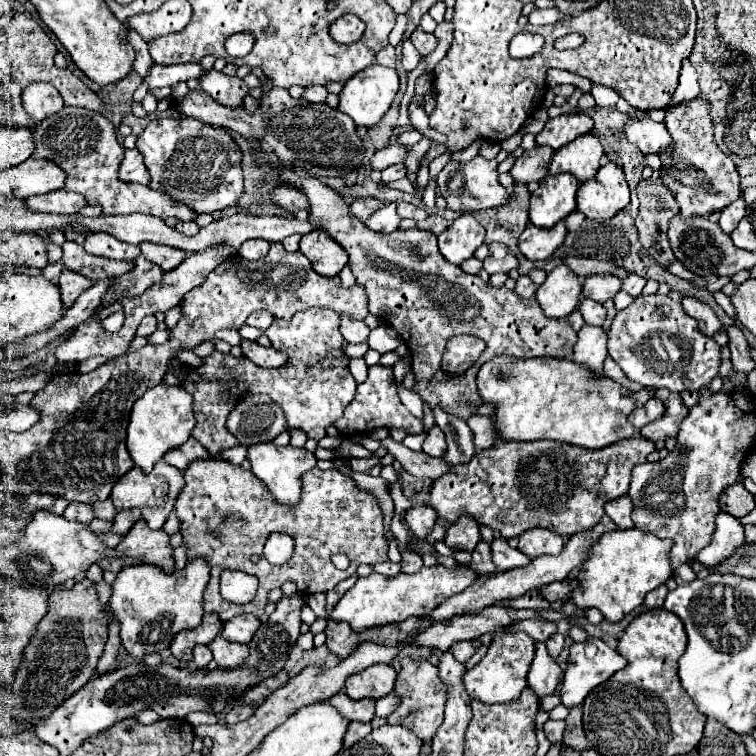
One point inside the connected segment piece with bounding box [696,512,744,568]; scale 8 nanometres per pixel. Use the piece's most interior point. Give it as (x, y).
(729, 534)

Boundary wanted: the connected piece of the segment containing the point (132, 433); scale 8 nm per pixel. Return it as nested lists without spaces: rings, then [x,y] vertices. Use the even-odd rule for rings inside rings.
[[[158,384],[154,388],[148,388],[148,392],[136,400],[130,424],[128,424],[128,452],[132,460],[144,470],[150,472],[154,464],[172,448],[178,448],[190,438],[190,432],[194,428],[194,412],[192,412],[192,396],[182,386],[166,386]]]

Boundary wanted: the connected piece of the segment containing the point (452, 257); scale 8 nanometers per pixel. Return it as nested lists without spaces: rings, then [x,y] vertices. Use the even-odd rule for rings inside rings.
[[[462,214],[438,236],[438,248],[450,264],[462,264],[484,244],[484,234],[484,226],[472,214]]]

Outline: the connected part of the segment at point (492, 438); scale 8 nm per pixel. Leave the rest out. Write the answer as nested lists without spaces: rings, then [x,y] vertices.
[[[472,416],[468,420],[468,426],[474,432],[474,444],[478,450],[490,448],[498,440],[498,434],[494,430],[496,426],[494,426],[492,418],[488,418],[488,416]]]

